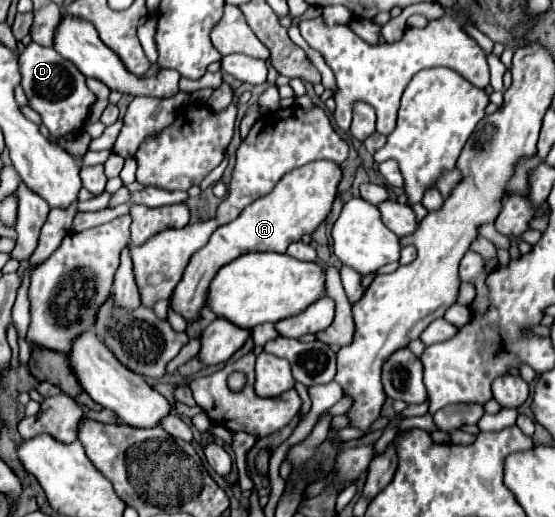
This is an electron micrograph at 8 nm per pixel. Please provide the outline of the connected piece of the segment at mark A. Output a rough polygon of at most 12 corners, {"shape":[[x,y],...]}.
{"shape":[[314,161],[218,227],[170,299],[198,321],[220,267],[286,253],[330,213],[342,171]]}

